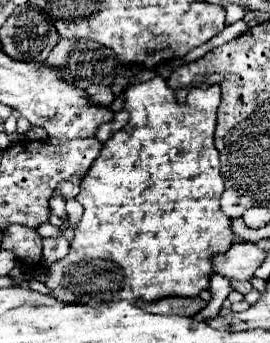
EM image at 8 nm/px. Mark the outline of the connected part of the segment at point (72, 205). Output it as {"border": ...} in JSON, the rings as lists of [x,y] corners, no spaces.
{"border":[[[76,199],[66,201],[66,212],[69,215],[71,227],[75,230],[83,214],[83,207]]]}

